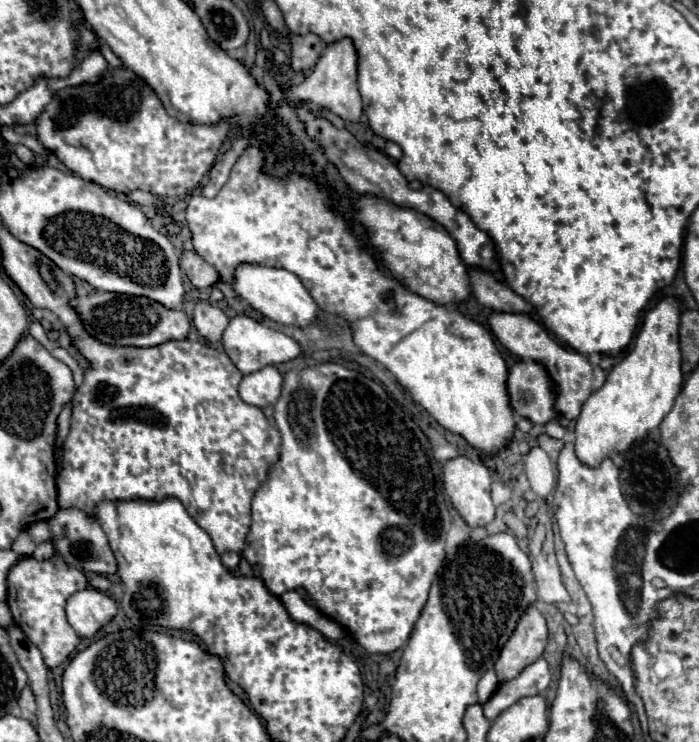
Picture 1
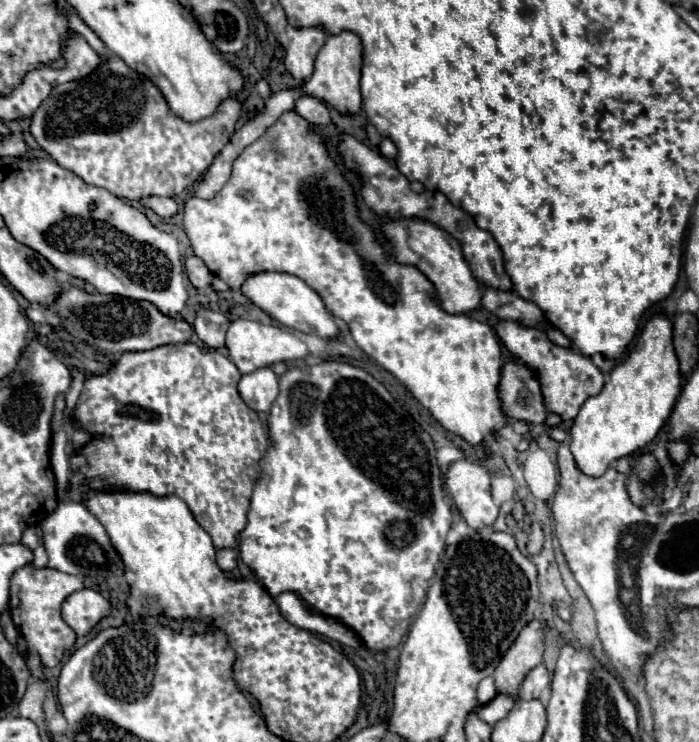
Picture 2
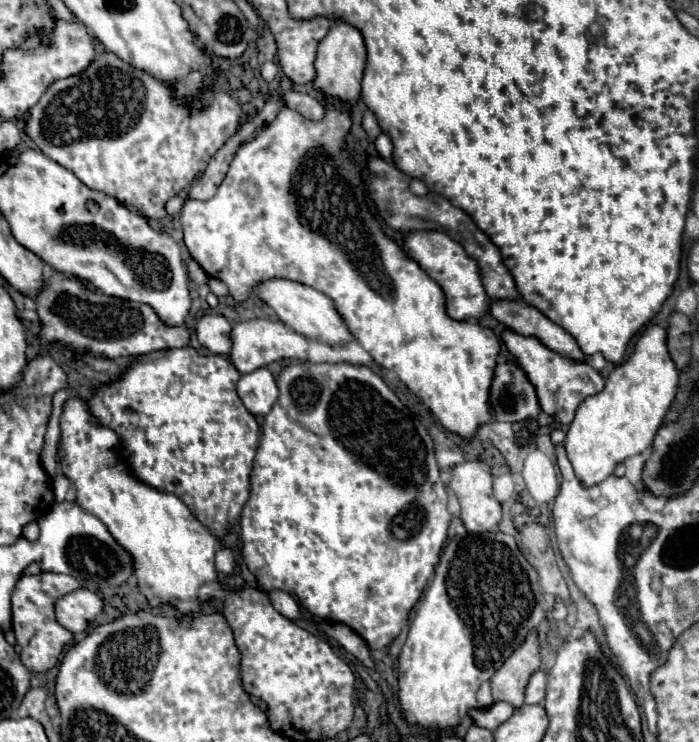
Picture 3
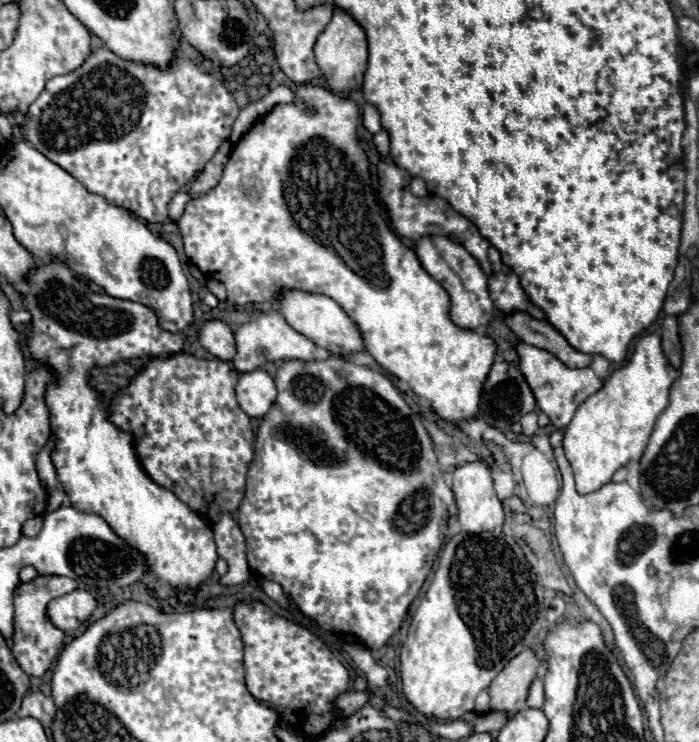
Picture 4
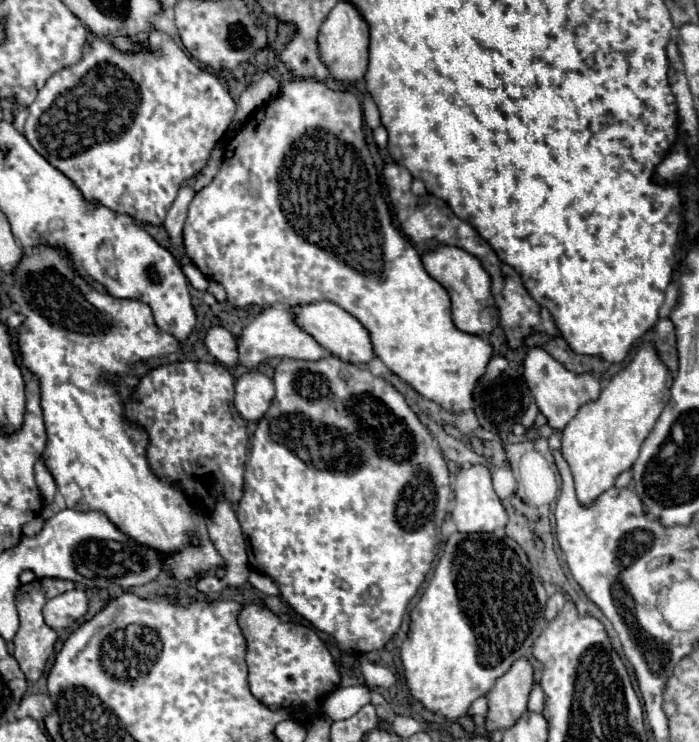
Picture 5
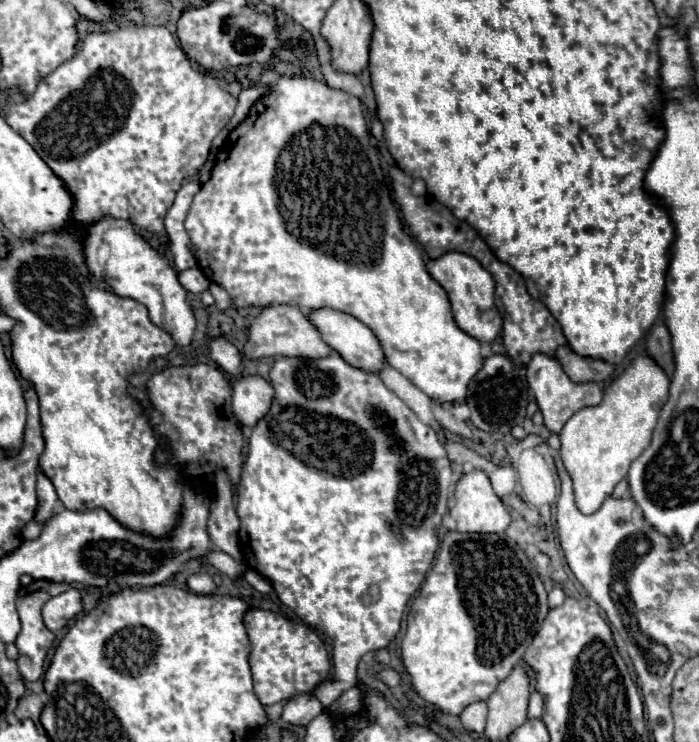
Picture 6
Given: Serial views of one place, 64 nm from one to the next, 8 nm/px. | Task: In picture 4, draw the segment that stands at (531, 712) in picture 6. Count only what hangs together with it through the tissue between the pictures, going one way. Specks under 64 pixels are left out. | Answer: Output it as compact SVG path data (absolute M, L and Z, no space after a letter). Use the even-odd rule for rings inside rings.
M536 678L530 686L528 708L542 708L542 704L544 704L544 682L540 678Z

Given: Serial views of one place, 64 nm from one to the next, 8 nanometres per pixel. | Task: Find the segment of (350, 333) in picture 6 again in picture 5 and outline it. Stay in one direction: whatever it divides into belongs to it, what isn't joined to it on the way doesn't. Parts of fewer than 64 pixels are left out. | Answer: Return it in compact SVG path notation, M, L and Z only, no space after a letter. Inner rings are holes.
M316 302L316 304L292 308L292 312L294 312L298 326L302 326L308 334L312 334L318 340L318 344L322 344L328 352L342 358L344 362L364 366L374 358L374 348L372 348L372 340L370 340L368 330L352 314L348 314L340 306L330 304L330 302Z

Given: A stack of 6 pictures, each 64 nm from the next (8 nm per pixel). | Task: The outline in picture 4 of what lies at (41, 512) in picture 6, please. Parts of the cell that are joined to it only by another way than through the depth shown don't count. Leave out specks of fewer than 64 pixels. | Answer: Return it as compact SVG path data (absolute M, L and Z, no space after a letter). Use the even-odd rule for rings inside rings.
M50 436L48 444L44 446L44 450L36 458L36 472L38 472L40 482L44 484L44 488L48 488L48 494L52 494L60 486L58 484L58 478L56 478L56 468L54 468L52 460L50 460L52 446L54 446L54 436Z

